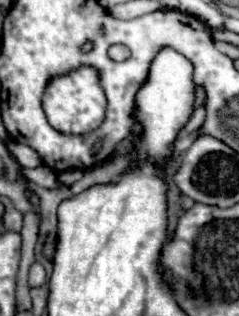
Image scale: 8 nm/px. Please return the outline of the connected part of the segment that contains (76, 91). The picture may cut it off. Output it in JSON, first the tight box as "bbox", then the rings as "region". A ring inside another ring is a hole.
{"bbox":[42,65,106,135],"region":[[[80,65],[72,73],[52,77],[52,81],[46,85],[42,107],[48,123],[60,133],[84,135],[98,129],[104,121],[104,111],[106,111],[106,97],[100,87],[100,71],[92,69],[90,65]]]}

